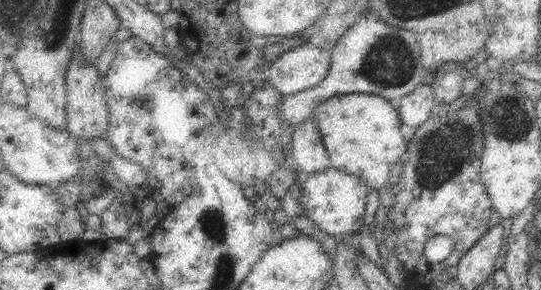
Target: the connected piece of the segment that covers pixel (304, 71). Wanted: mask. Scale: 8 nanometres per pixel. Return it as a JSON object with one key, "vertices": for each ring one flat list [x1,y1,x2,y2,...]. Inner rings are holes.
{"vertices":[[305,42,282,53,268,68,266,78,286,96,315,87,330,67,330,50]]}

